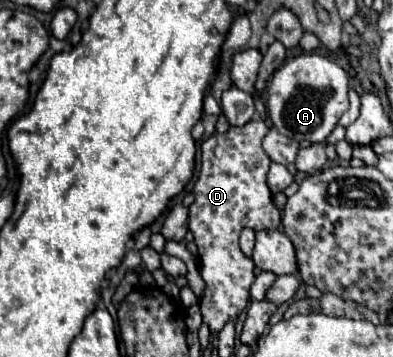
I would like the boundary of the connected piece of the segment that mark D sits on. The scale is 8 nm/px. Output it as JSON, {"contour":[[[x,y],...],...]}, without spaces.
{"contour":[[[249,120],[245,126],[231,126],[225,134],[215,132],[201,144],[203,164],[193,188],[195,202],[189,206],[189,230],[195,236],[201,260],[199,272],[205,282],[199,306],[211,334],[217,334],[229,320],[235,320],[251,298],[249,288],[255,280],[255,264],[239,248],[241,230],[245,226],[253,230],[281,226],[281,212],[273,204],[267,186],[271,158],[261,146],[267,132],[269,126],[263,120]]]}

